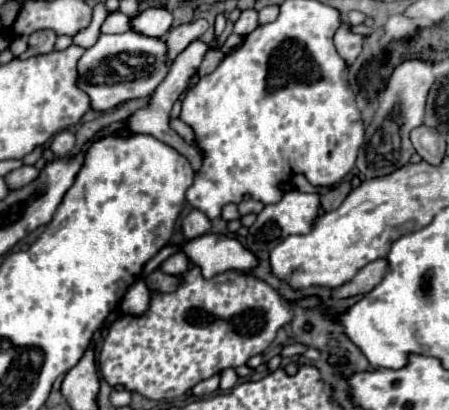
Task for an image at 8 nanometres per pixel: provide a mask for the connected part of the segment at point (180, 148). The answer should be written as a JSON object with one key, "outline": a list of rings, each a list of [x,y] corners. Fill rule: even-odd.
{"outline":[[[196,39],[194,43],[190,43],[190,45],[174,59],[174,63],[172,63],[172,67],[170,67],[166,79],[164,79],[164,81],[158,85],[158,89],[154,91],[150,105],[144,107],[144,109],[140,109],[140,111],[136,111],[136,113],[128,119],[128,129],[130,129],[130,131],[134,131],[134,133],[148,133],[148,135],[154,135],[156,139],[162,139],[164,143],[168,143],[170,147],[174,147],[178,153],[186,155],[186,159],[190,159],[192,167],[194,167],[196,171],[200,171],[202,155],[200,155],[192,145],[188,145],[188,143],[168,125],[168,117],[170,117],[172,105],[178,101],[178,97],[182,95],[182,91],[188,87],[190,77],[198,73],[198,67],[200,67],[200,63],[202,63],[202,59],[204,59],[204,53],[206,53],[208,49],[210,49],[210,45],[206,45],[206,43],[200,41],[200,39]]]}

